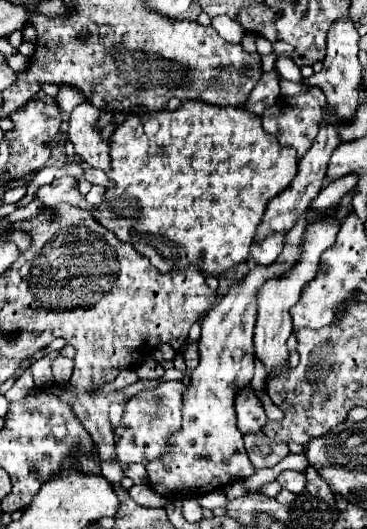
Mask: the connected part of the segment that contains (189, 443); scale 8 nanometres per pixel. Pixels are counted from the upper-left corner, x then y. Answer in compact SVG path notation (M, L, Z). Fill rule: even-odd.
M306 211L304 219L296 221L294 227L284 235L284 249L278 255L278 261L268 267L254 267L240 283L232 285L230 291L204 317L202 337L198 343L200 363L192 371L190 385L184 393L182 429L170 437L170 451L160 459L166 473L154 473L154 463L146 465L148 485L158 495L174 501L202 497L204 493L216 491L230 481L246 479L256 471L246 455L244 435L236 427L234 413L236 391L246 387L254 375L252 333L256 325L256 293L268 279L280 277L298 261L304 229L316 219L320 219L318 213ZM186 469L192 469L192 473L186 473Z

